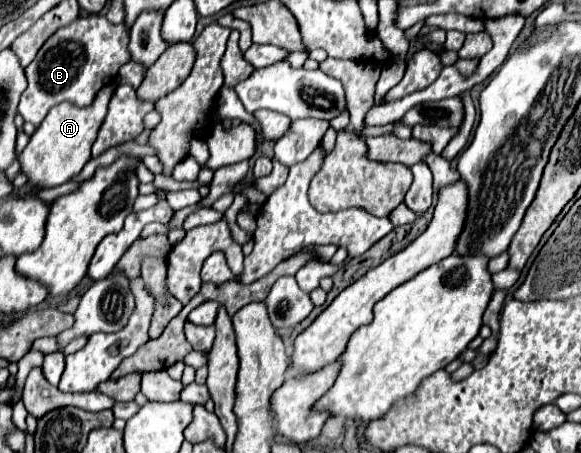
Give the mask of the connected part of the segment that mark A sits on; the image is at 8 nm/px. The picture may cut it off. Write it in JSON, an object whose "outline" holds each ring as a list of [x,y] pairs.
{"outline":[[[112,84],[104,86],[96,94],[94,102],[86,108],[78,108],[72,102],[62,102],[48,112],[44,122],[32,134],[24,152],[18,156],[20,164],[22,164],[22,172],[28,174],[30,184],[42,186],[42,188],[60,186],[60,184],[68,182],[72,176],[80,174],[84,164],[90,160],[90,150],[92,150],[96,134],[98,134],[98,130],[106,118],[108,102],[110,102],[114,88],[116,86],[112,86]]]}

